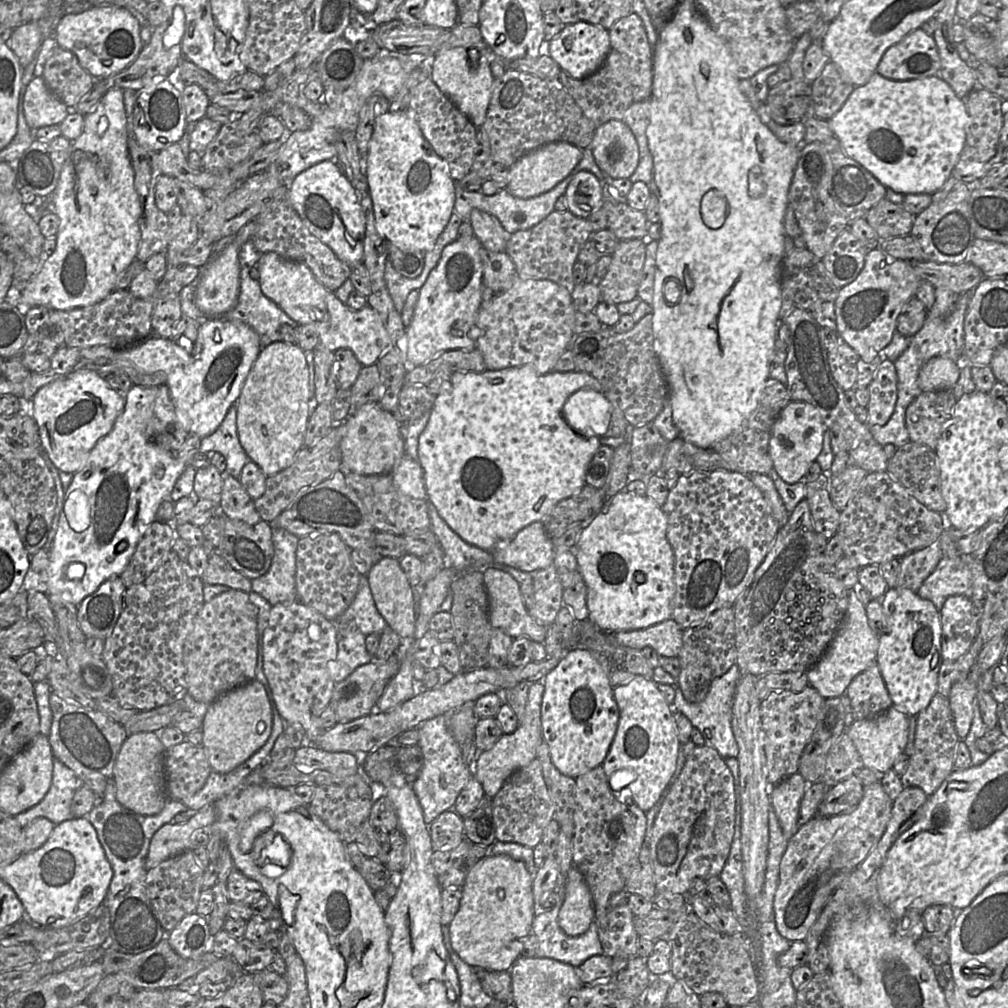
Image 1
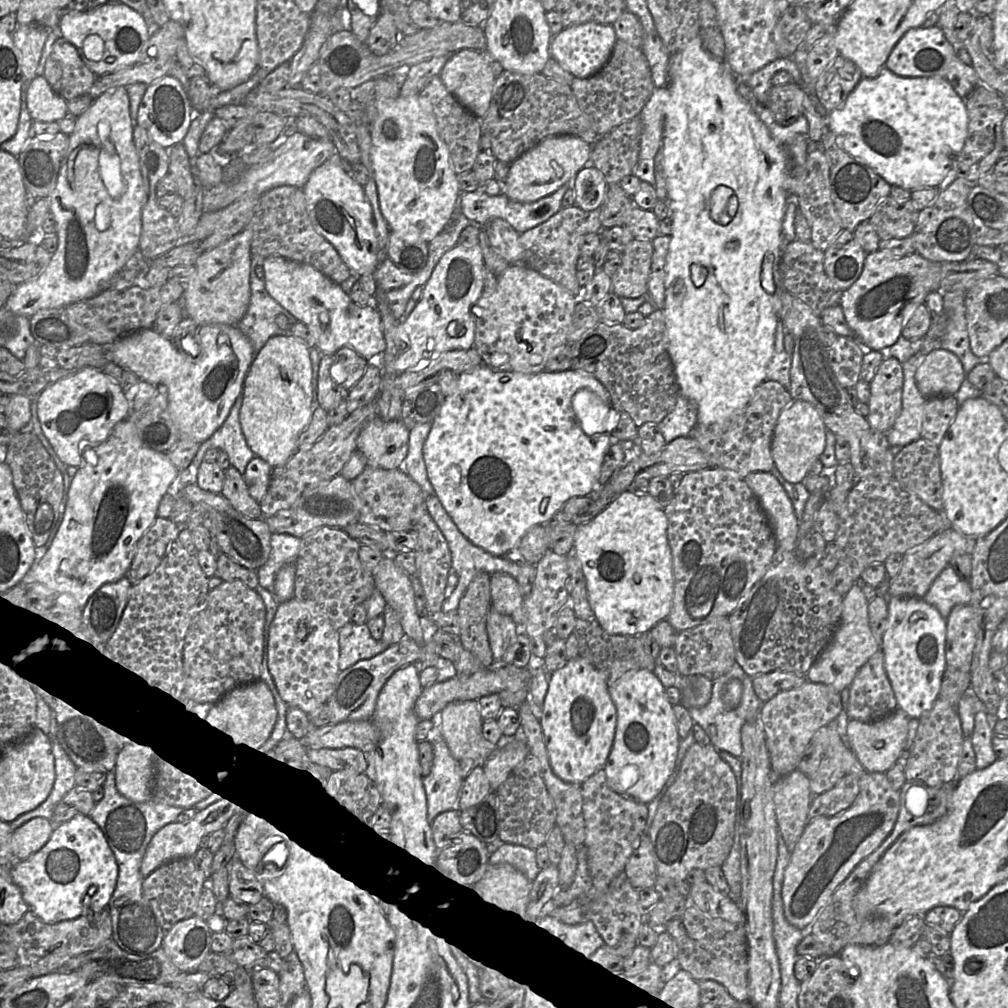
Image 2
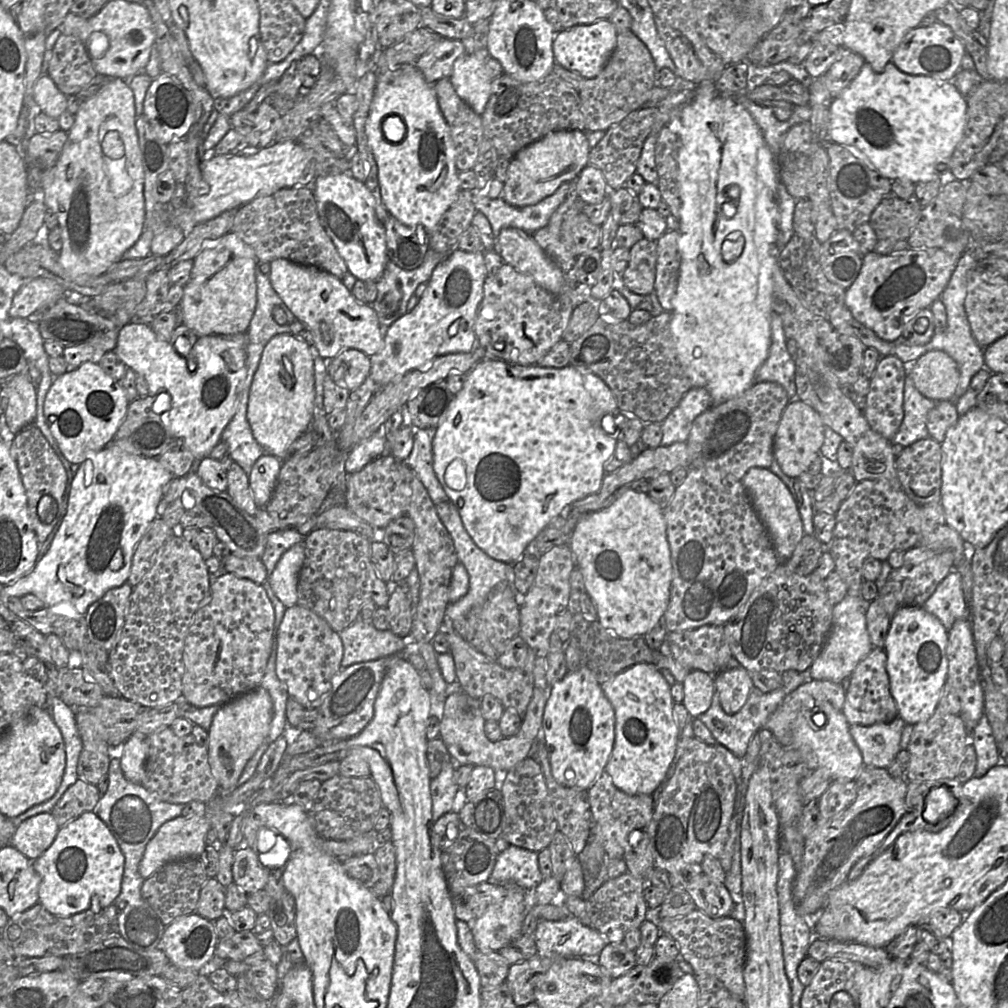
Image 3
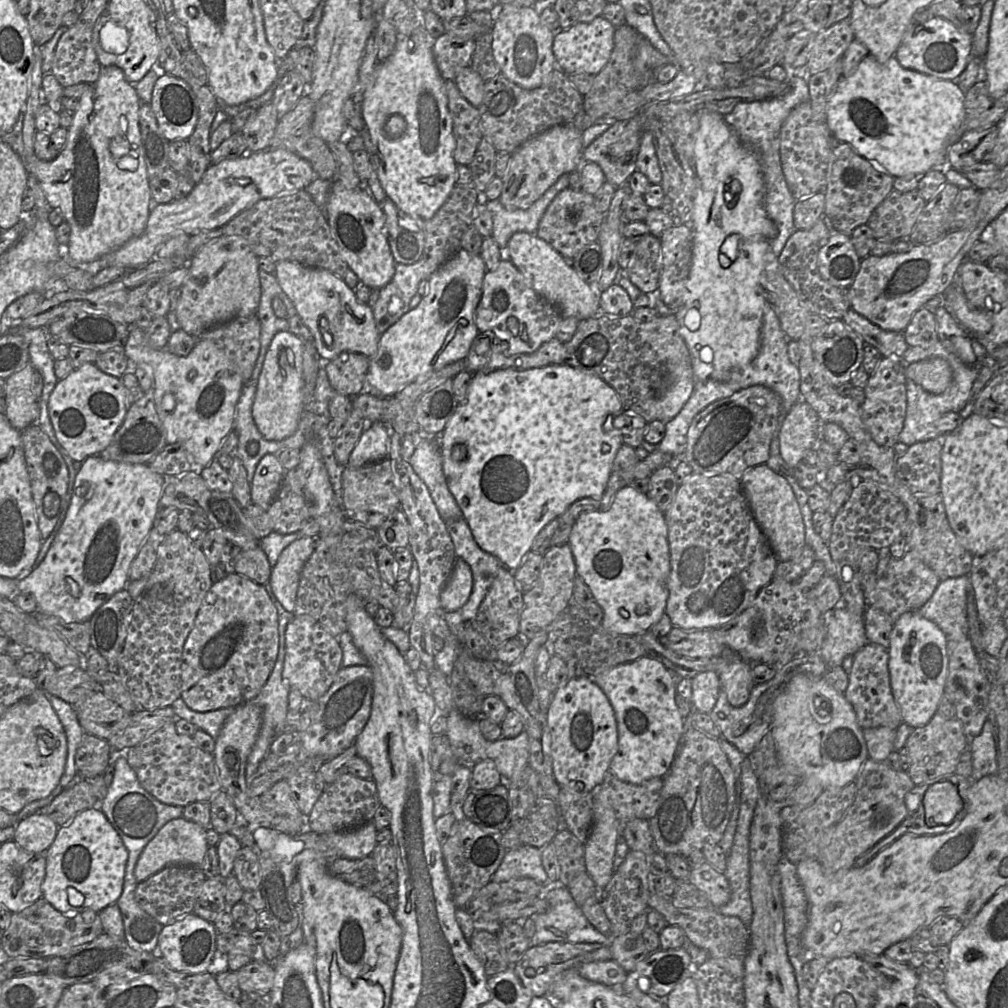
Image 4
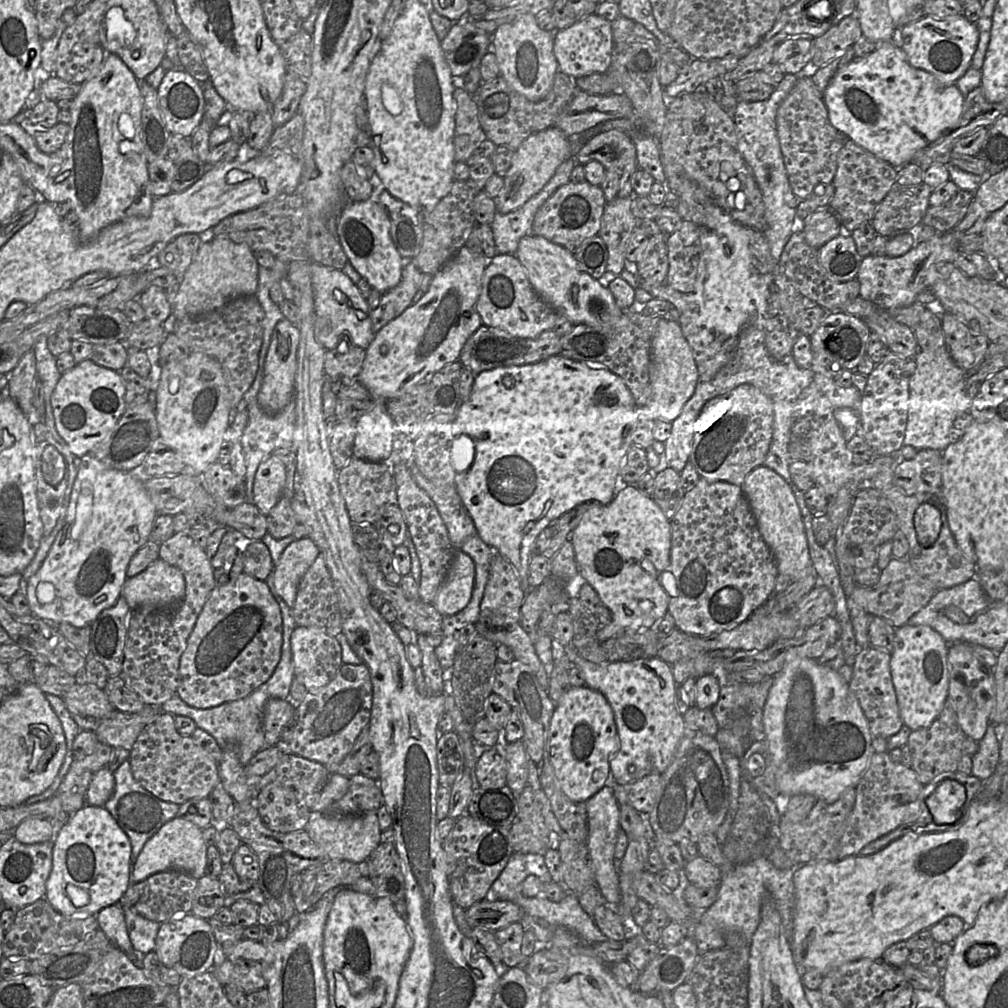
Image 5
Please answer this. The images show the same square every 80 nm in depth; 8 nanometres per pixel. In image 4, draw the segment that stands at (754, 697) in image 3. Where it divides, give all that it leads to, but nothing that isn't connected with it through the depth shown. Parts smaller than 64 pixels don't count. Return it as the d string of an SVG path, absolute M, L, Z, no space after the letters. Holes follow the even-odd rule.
M806 653L803 656L796 656L782 667L776 668L776 674L770 681L755 684L747 702L743 706L732 706L727 699L726 692L720 688L717 701L709 713L710 717L721 731L722 737L747 756L754 750L764 733L770 728L773 702L789 680L795 674L804 673L814 677L822 676L828 670L827 664L819 653Z

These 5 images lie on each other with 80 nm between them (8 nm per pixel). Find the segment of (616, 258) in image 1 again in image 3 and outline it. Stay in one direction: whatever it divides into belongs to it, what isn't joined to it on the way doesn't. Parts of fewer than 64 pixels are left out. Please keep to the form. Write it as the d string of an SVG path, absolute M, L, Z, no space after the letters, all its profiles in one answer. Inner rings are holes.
M643 237L630 249L628 265L622 273L622 282L631 292L649 295L654 291L657 244Z

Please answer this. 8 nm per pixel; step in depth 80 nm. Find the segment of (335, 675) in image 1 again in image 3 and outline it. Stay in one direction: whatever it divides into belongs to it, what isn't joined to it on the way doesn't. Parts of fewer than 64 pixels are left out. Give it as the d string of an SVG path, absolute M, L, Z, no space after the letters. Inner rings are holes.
M357 618L339 634L343 646L340 669L352 664L376 660L393 654L401 654L408 645L389 629L377 630L371 620Z

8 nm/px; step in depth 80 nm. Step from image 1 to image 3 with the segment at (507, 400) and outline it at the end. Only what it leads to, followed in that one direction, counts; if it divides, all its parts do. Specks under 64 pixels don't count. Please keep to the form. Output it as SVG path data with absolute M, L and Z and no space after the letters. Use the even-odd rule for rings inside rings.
M480 360L466 374L462 389L453 397L448 411L435 428L432 442L433 470L448 500L456 507L465 529L474 543L487 555L504 563L514 564L528 550L542 528L561 515L566 507L588 495L597 493L605 476L605 464L617 444L617 429L606 434L601 428L603 417L617 409L613 393L605 382L585 368L567 365L563 368L543 368L538 365L519 366L501 360Z

